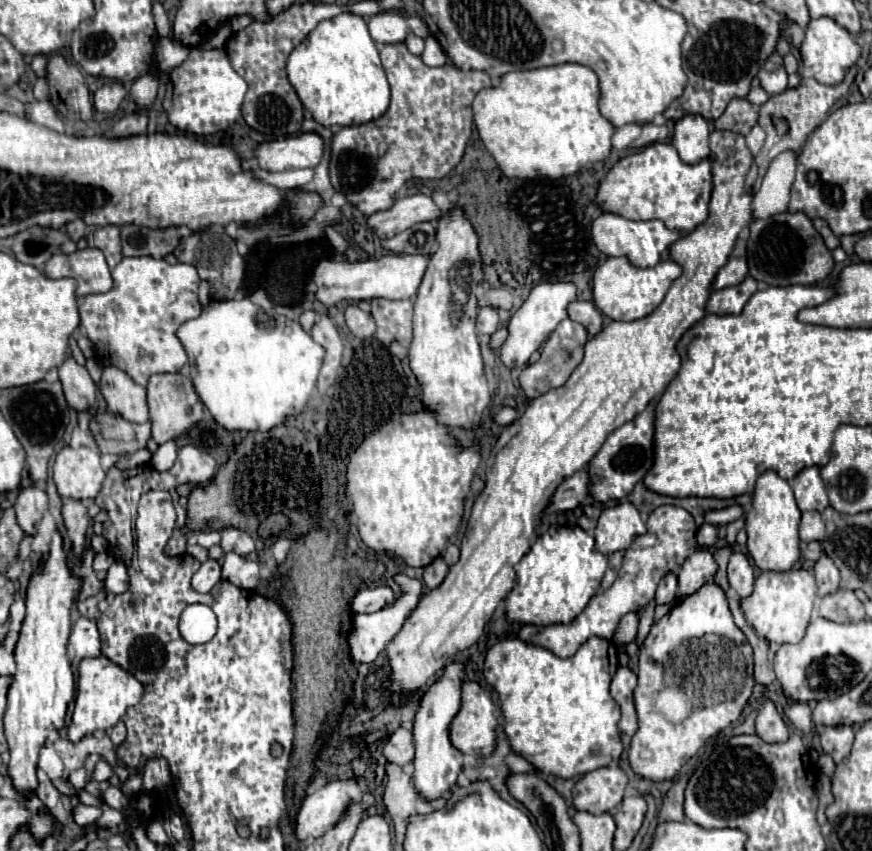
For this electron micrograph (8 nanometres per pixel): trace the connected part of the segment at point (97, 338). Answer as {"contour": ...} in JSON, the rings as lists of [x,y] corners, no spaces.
{"contour":[[[152,256],[140,258],[124,258],[112,270],[114,286],[106,294],[88,294],[80,304],[80,326],[78,332],[94,342],[96,360],[104,360],[104,364],[112,364],[122,368],[136,384],[146,384],[152,374],[160,372],[180,372],[188,362],[186,350],[176,336],[176,330],[192,318],[202,314],[202,306],[198,302],[198,284],[200,278],[196,268],[190,264],[168,264],[166,260],[156,260]]]}

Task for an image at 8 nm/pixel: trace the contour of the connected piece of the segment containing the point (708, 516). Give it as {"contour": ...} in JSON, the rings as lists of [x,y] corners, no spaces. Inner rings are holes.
{"contour":[[[728,506],[728,508],[722,508],[722,510],[708,510],[708,512],[704,514],[704,520],[706,520],[708,524],[718,526],[718,524],[734,522],[736,518],[740,518],[740,514],[742,514],[742,508],[740,508],[740,506]]]}

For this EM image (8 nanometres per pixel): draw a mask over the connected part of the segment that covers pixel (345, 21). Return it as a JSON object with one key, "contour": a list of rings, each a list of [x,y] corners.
{"contour":[[[358,14],[322,20],[288,56],[288,80],[304,108],[322,126],[354,126],[382,116],[390,104],[390,86],[380,64],[376,42]]]}

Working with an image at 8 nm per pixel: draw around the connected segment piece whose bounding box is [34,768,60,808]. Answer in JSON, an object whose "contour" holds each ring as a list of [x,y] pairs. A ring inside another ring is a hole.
{"contour":[[[38,768],[38,788],[34,790],[34,794],[36,794],[36,796],[44,802],[44,806],[48,806],[48,808],[54,808],[56,802],[60,800],[60,792],[52,786],[50,778],[48,778],[46,772],[40,770],[40,768]]]}

